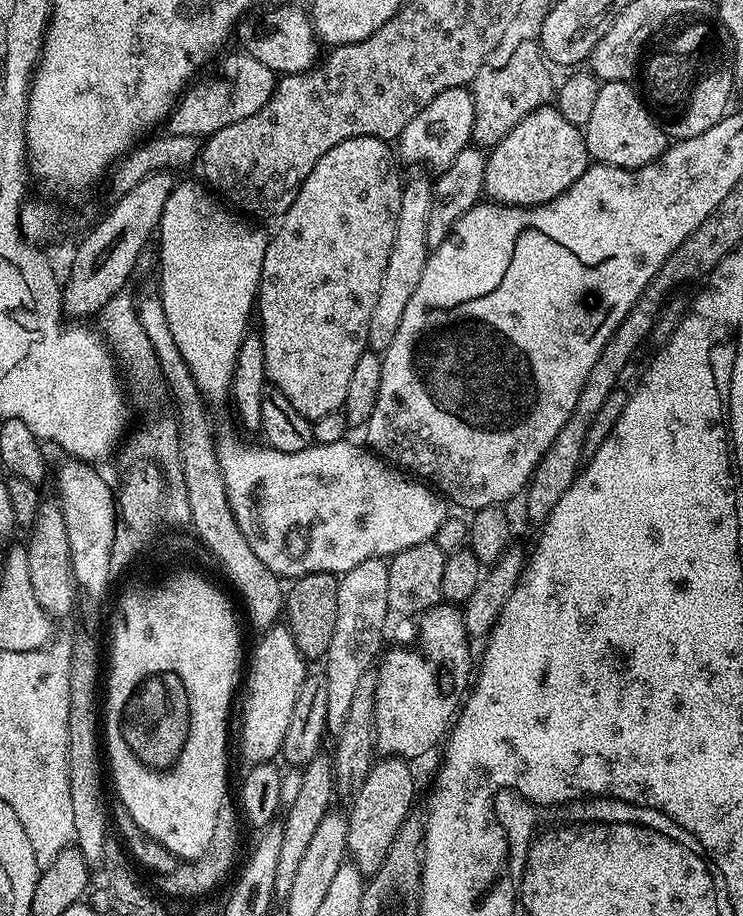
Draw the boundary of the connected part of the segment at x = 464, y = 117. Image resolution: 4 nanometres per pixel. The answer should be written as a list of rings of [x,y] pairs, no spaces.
[[[467,87],[442,90],[410,122],[398,138],[398,156],[408,164],[425,164],[433,168],[433,173],[444,172],[463,148],[472,144],[472,127],[474,126],[474,98]]]

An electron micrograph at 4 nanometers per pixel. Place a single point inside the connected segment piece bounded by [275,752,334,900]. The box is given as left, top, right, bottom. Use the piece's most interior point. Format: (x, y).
(303, 816)

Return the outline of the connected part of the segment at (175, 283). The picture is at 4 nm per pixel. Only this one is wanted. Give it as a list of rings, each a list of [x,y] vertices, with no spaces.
[[[192,180],[177,183],[170,198],[166,198],[158,229],[158,295],[166,310],[170,334],[174,334],[174,342],[178,342],[178,350],[182,350],[182,358],[186,358],[201,394],[209,401],[227,401],[238,346],[250,332],[248,319],[254,316],[269,237],[262,229],[251,228],[247,219],[229,210],[200,184]]]

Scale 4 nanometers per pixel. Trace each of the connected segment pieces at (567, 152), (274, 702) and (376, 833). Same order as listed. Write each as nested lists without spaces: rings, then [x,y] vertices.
[[[554,106],[535,108],[487,153],[484,196],[489,201],[519,208],[545,204],[574,186],[589,163],[583,131],[566,122]]]
[[[273,626],[263,633],[264,636],[256,644],[252,652],[252,665],[247,665],[248,697],[244,700],[244,709],[240,712],[240,752],[248,759],[249,765],[266,764],[275,761],[281,755],[286,738],[286,730],[290,726],[290,717],[294,715],[294,702],[298,698],[298,690],[306,675],[306,661],[298,650],[287,626]]]
[[[384,756],[373,763],[351,797],[352,809],[347,809],[348,856],[351,863],[366,878],[371,878],[386,862],[386,854],[398,834],[398,830],[409,819],[408,807],[416,796],[416,780],[412,777],[413,765],[399,756]]]

